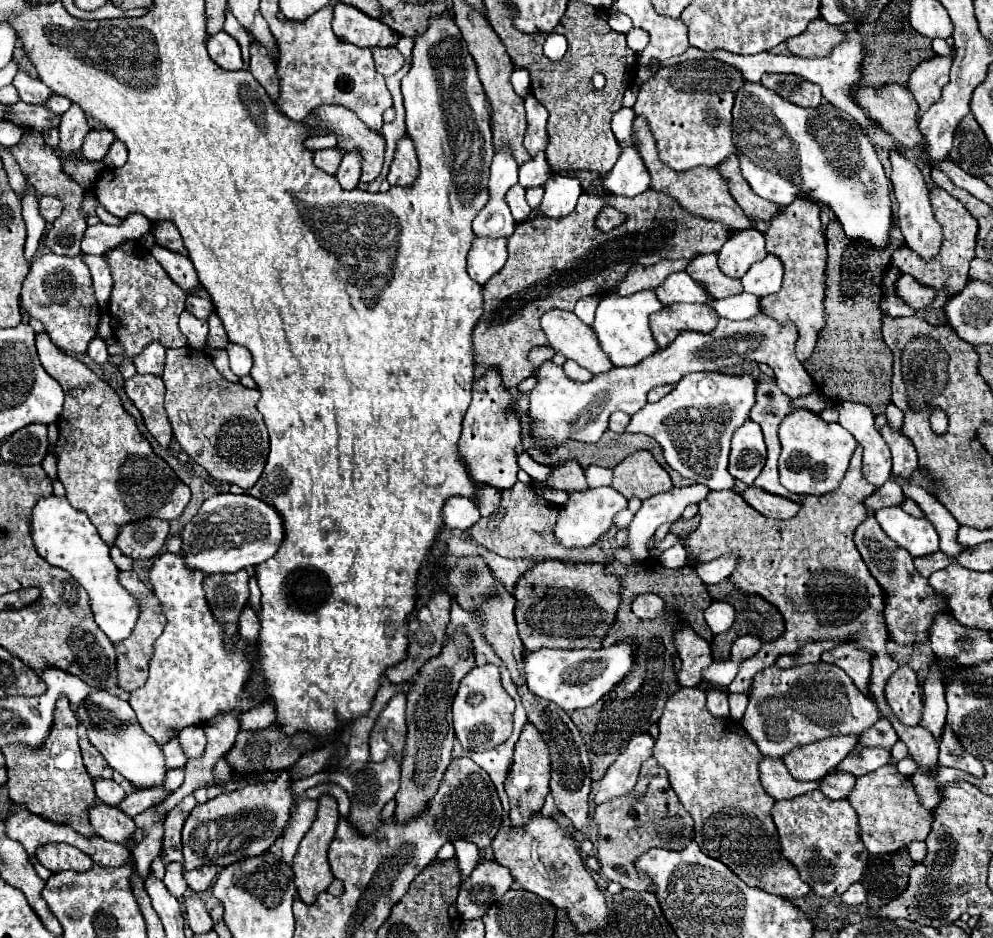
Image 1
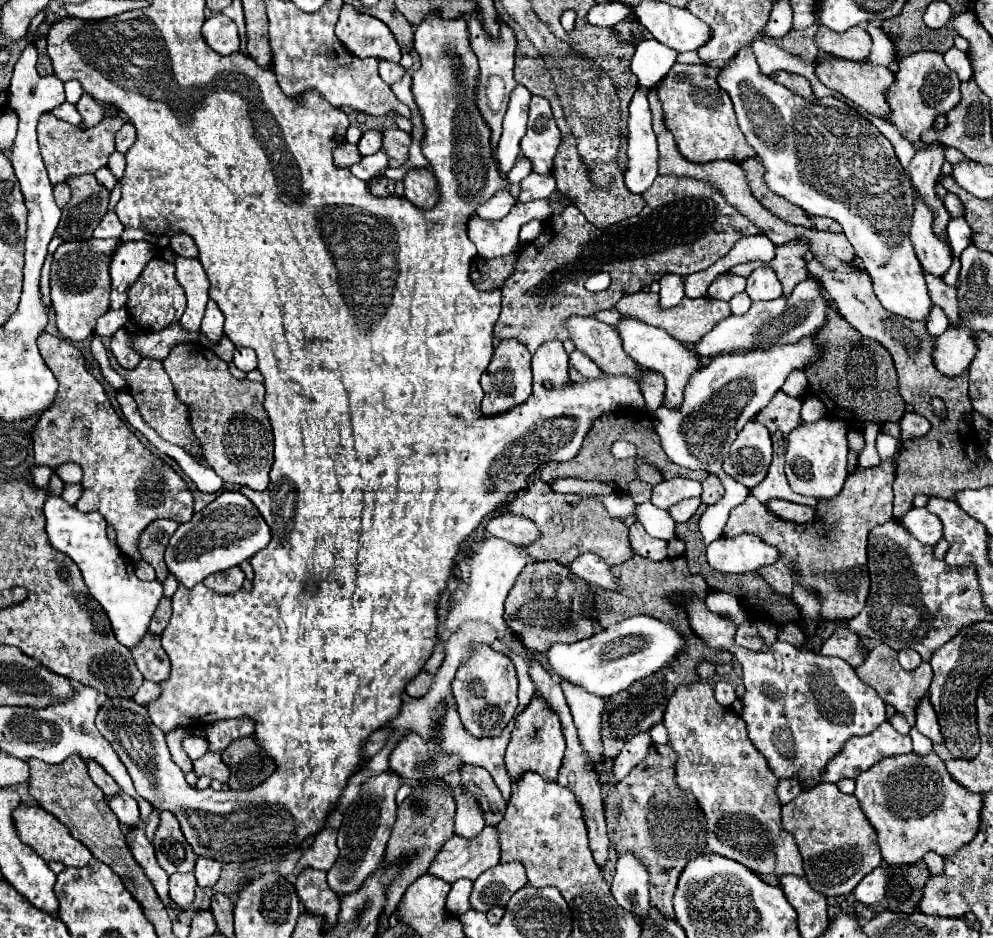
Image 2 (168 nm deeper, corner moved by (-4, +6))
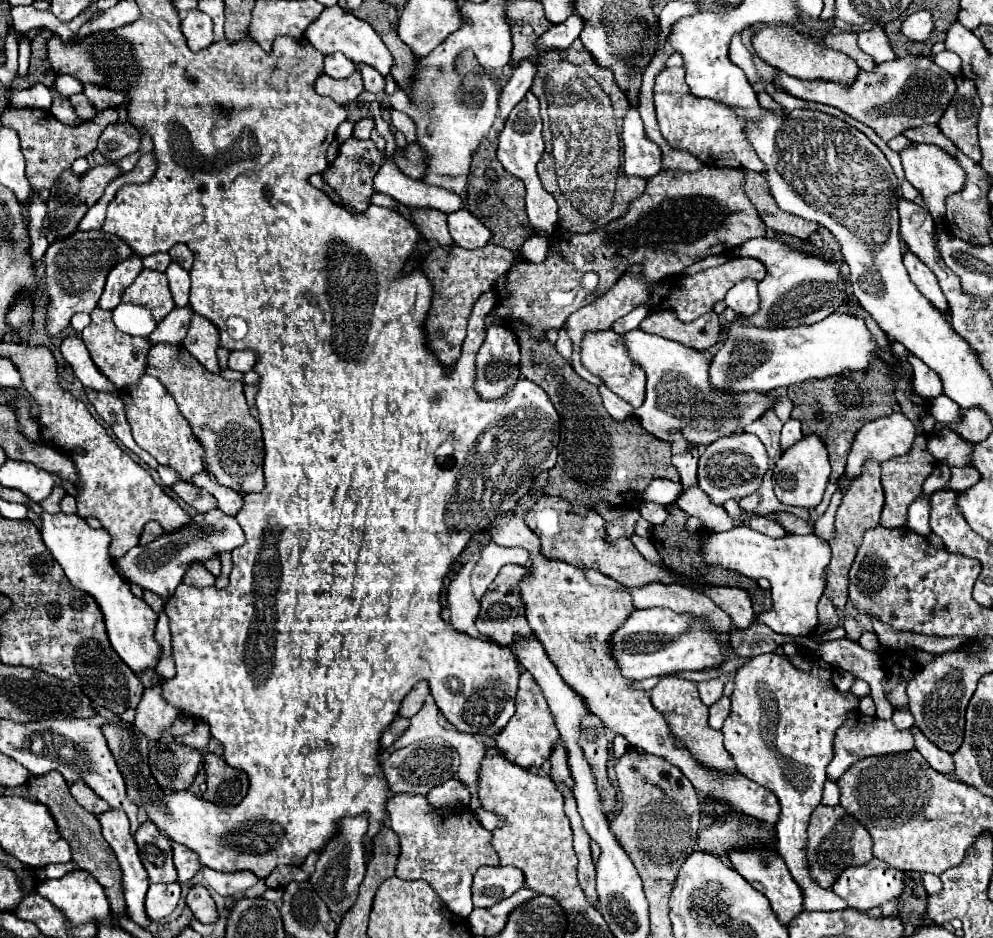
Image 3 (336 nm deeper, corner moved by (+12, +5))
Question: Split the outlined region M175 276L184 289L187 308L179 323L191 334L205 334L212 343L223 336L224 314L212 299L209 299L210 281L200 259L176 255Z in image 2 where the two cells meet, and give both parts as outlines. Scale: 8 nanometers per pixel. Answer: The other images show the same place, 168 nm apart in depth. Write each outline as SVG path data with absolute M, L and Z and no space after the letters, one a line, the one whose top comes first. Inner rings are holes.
M176 255L175 276L184 289L187 308L179 323L191 334L201 333L201 323L209 299L210 281L200 259Z
M208 299L201 323L201 334L205 334L212 343L217 343L223 336L224 314L212 299Z

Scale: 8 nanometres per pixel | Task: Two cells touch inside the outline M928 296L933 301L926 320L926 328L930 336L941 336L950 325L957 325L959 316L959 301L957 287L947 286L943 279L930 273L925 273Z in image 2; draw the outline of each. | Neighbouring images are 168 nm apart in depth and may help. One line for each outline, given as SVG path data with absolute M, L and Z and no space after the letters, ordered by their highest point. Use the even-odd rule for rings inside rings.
M925 273L924 276L928 296L933 301L933 305L937 304L943 309L950 325L957 325L960 319L957 287L947 286L943 279L930 273Z
M934 304L929 311L929 315L926 320L926 328L930 336L941 336L950 326L950 321L948 320L945 312L940 306Z

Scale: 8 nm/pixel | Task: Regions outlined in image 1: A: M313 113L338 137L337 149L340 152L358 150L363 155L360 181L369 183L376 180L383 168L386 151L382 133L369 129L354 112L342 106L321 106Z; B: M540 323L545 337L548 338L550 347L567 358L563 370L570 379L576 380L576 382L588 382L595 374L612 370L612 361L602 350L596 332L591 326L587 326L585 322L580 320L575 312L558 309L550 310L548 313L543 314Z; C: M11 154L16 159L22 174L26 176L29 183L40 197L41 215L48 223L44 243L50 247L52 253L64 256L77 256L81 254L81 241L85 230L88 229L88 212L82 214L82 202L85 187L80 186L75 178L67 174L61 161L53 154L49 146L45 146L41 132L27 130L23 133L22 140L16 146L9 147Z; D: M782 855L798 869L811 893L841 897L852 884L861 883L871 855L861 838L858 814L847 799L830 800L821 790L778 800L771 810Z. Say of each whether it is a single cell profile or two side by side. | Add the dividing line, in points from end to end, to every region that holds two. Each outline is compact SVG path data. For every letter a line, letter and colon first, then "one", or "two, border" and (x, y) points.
A: one
B: two, border (567, 359), (576, 361), (594, 374)
C: two, border (40, 197), (43, 194), (53, 195), (62, 203), (61, 212), (56, 219), (48, 224)
D: one

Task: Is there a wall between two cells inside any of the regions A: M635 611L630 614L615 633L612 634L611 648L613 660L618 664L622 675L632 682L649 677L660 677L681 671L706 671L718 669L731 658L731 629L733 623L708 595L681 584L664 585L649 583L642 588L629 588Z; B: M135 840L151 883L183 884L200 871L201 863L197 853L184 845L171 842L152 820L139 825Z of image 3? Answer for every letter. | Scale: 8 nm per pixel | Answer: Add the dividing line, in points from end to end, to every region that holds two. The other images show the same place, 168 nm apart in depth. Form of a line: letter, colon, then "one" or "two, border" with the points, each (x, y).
A: two, border (636, 608), (663, 606), (676, 612), (695, 615), (715, 631), (730, 629)
B: two, border (171, 842), (172, 864), (176, 871), (177, 881)

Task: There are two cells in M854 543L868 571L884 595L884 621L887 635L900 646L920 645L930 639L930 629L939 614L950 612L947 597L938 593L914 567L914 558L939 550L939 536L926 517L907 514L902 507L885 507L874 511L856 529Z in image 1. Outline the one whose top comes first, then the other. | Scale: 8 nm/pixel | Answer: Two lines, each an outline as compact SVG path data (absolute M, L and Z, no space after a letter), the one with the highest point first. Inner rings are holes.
M902 507L878 509L874 516L887 536L908 550L913 558L928 556L939 550L938 533L926 517L911 516Z
M874 515L858 526L853 539L868 571L883 592L883 616L889 639L900 646L920 645L929 641L935 618L939 614L950 612L945 594L934 590L929 577L917 572L910 552L887 536Z

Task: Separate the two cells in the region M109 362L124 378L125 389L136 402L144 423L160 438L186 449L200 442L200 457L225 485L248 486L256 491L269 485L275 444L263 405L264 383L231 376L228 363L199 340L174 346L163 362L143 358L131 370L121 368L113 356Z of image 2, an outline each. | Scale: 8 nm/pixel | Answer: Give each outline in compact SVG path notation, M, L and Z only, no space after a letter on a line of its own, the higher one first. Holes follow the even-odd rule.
M199 340L174 346L162 365L176 396L187 406L188 423L205 465L222 478L225 485L248 486L261 491L269 485L274 460L274 437L264 410L264 383L231 376L228 363Z
M110 356L109 362L113 370L115 370L117 374L121 374L122 378L124 378L125 389L136 402L144 423L149 424L150 428L153 428L156 434L166 440L166 442L169 442L169 444L190 449L190 444L195 444L195 437L188 423L189 411L187 406L176 396L172 382L168 374L166 374L162 362L143 358L143 360L138 363L138 366L131 370L121 368L113 356Z

